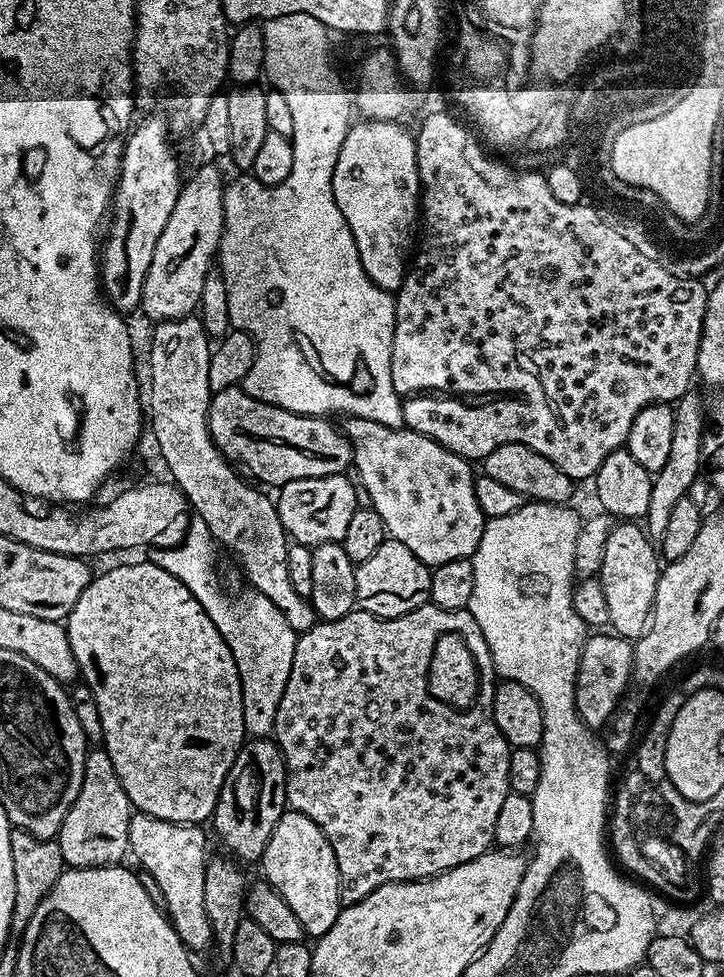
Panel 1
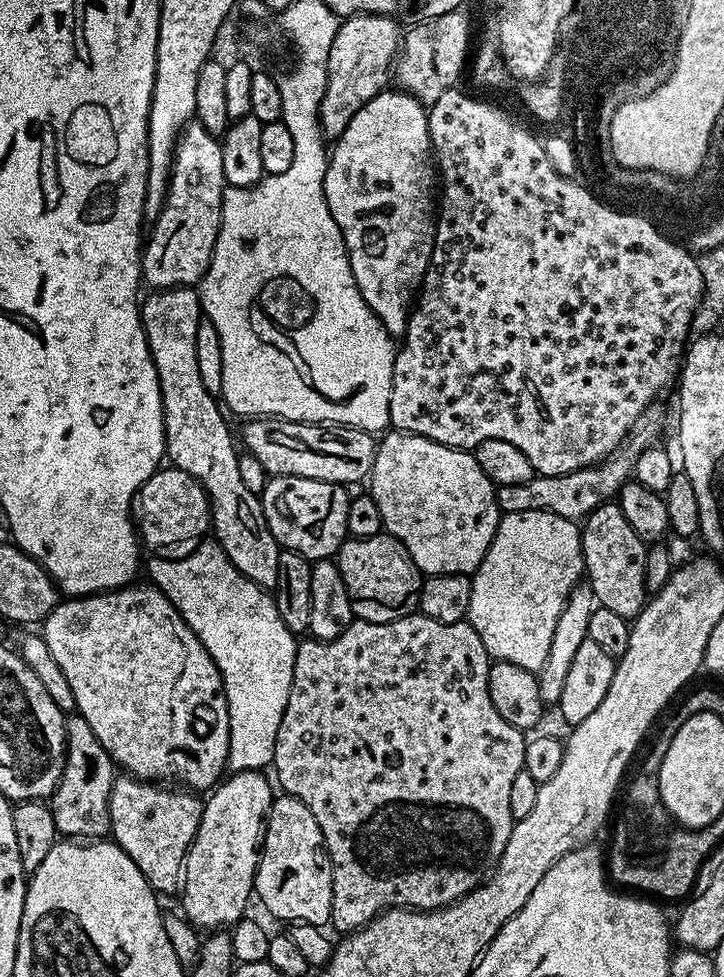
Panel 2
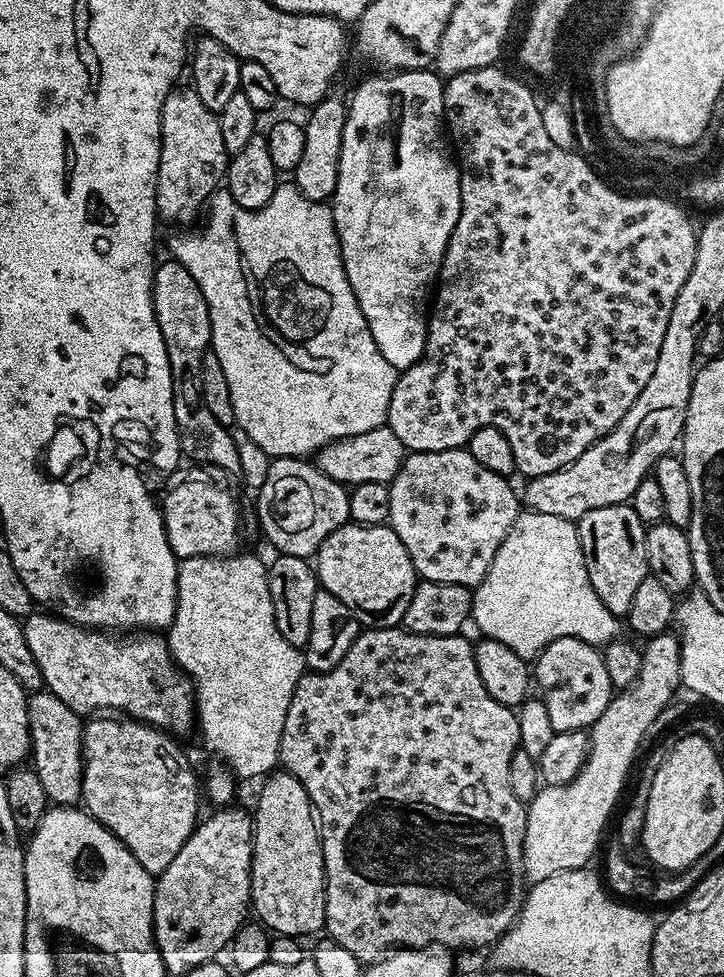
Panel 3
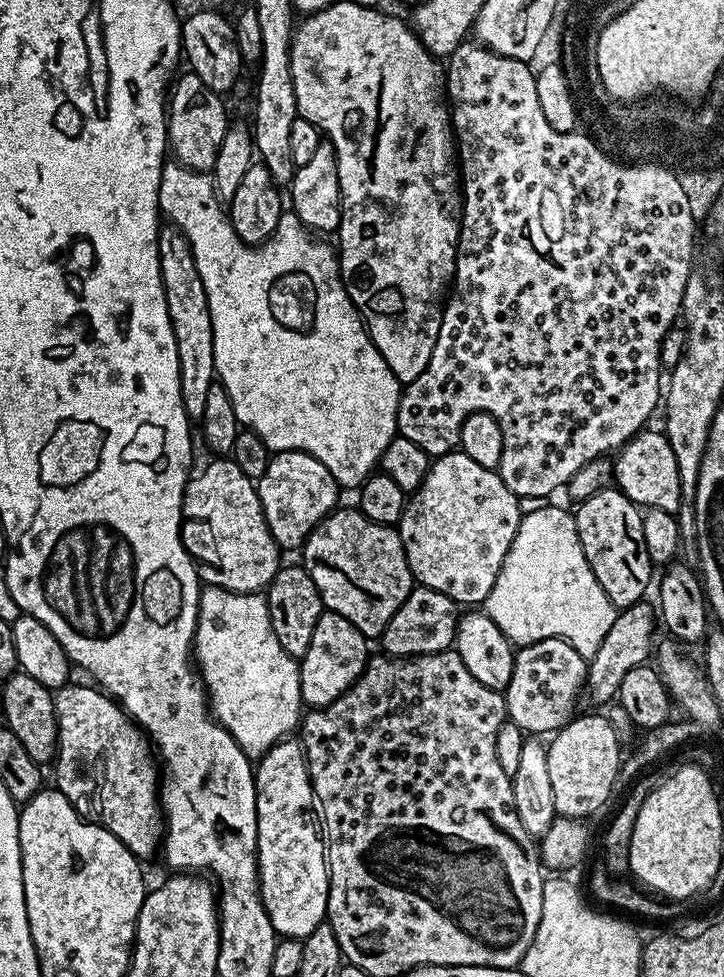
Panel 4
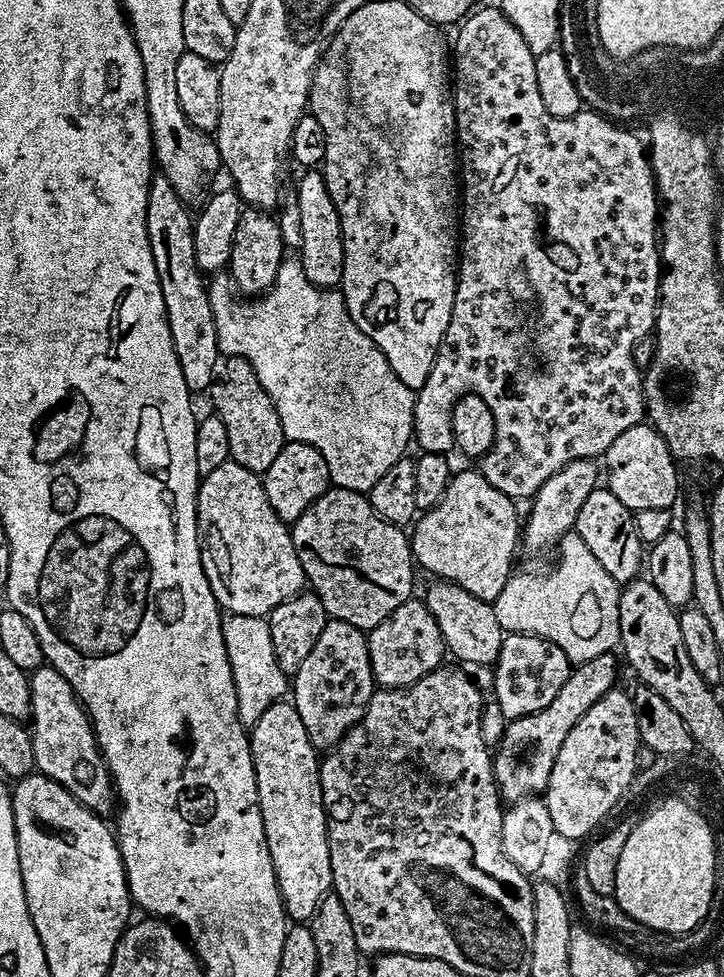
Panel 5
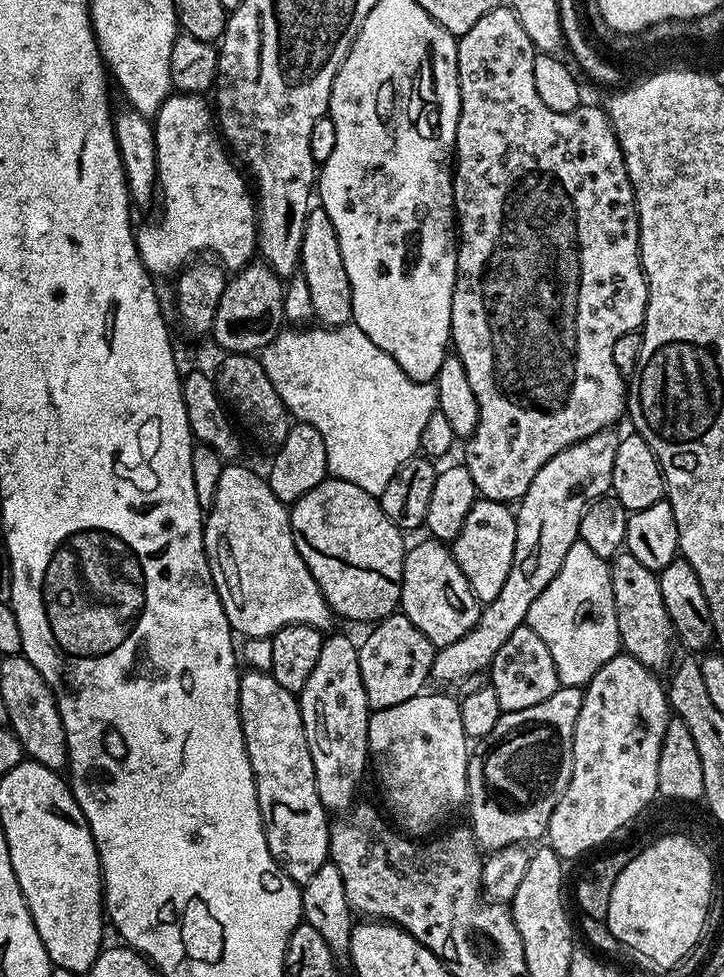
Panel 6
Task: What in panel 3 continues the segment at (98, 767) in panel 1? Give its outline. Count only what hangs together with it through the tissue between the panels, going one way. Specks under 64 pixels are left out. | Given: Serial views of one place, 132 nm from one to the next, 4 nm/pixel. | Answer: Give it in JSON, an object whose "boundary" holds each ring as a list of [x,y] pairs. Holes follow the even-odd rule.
{"boundary":[[[34,692],[28,698],[28,729],[32,739],[30,764],[42,781],[49,801],[56,806],[79,805],[84,777],[84,724],[81,713],[70,710],[70,706],[66,706],[66,702],[52,692]]]}

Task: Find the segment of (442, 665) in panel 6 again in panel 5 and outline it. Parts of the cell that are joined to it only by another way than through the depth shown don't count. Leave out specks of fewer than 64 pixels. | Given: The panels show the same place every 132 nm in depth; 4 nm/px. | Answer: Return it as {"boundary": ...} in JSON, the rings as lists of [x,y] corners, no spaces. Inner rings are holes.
{"boundary":[[[575,460],[570,462],[558,474],[546,478],[536,495],[531,497],[532,513],[522,524],[522,544],[533,548],[536,552],[544,552],[555,545],[560,537],[565,536],[576,527],[578,510],[582,510],[582,502],[590,498],[590,494],[598,487],[596,468],[592,460]]]}

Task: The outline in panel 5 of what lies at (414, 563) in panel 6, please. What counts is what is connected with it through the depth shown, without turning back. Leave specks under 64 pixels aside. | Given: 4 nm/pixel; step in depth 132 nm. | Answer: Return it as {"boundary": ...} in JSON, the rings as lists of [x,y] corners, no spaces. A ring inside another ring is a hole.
{"boundary":[[[439,578],[431,581],[428,593],[422,596],[424,604],[434,614],[438,622],[438,630],[442,630],[445,649],[457,656],[459,663],[495,665],[498,654],[502,650],[502,642],[506,635],[503,626],[498,622],[495,607],[489,601],[482,598],[474,598],[466,590],[462,590],[456,584]]]}

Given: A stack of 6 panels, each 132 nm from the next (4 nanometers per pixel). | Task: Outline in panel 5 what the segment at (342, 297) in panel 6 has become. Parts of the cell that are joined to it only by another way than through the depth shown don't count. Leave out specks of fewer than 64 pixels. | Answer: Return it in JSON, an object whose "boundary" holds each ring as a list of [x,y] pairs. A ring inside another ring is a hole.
{"boundary":[[[308,170],[303,175],[294,184],[303,237],[298,259],[311,284],[335,289],[344,278],[344,239],[340,237],[340,215],[330,198],[330,190],[326,190],[323,171]]]}

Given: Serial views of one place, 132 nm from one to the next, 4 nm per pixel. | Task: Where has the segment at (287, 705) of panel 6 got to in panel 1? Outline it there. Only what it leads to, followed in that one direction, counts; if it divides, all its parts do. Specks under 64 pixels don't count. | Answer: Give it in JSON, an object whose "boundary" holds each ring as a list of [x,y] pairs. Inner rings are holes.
{"boundary":[[[285,811],[266,842],[263,879],[284,899],[309,937],[319,938],[340,917],[340,875],[334,850],[322,830],[306,814]]]}

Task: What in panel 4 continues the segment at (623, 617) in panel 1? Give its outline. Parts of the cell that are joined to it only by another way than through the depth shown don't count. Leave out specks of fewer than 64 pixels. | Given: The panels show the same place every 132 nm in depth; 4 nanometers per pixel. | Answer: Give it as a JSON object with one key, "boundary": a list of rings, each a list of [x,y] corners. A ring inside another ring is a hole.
{"boundary":[[[615,486],[601,488],[590,498],[579,501],[577,508],[580,509],[575,509],[574,515],[578,538],[582,542],[586,562],[590,562],[594,578],[598,578],[598,586],[606,590],[606,598],[610,598],[617,610],[641,603],[647,597],[644,595],[648,592],[654,571],[646,550],[646,538],[642,534],[641,509]]]}

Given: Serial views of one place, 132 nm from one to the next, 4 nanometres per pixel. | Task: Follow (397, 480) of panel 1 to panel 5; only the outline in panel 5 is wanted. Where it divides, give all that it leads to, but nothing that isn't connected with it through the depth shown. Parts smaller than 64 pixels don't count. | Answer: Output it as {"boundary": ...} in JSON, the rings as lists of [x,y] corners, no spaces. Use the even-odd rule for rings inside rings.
{"boundary":[[[478,470],[457,471],[449,480],[442,498],[435,506],[427,509],[411,529],[410,543],[415,563],[419,567],[421,564],[426,571],[433,572],[433,577],[448,580],[474,594],[474,598],[496,601],[498,594],[502,594],[502,586],[506,586],[508,577],[513,575],[512,555],[515,554],[516,544],[518,548],[518,541],[522,536],[522,520],[521,517],[516,517],[516,504],[517,501],[502,494],[498,486],[490,486],[490,482],[486,482],[486,478]]]}

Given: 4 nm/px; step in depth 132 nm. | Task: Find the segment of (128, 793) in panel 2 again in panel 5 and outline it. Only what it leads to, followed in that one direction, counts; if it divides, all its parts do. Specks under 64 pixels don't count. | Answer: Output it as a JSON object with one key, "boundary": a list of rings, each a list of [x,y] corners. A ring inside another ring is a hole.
{"boundary":[[[51,666],[35,668],[28,677],[28,685],[32,699],[30,731],[34,746],[35,771],[41,776],[48,776],[54,782],[58,782],[78,803],[86,805],[97,816],[107,817],[107,812],[111,813],[114,808],[112,773],[104,764],[104,755],[101,754],[100,748],[96,744],[96,736],[92,732],[92,722],[84,710],[80,697],[74,694],[70,682],[66,682],[66,678],[62,678],[62,674],[58,674],[58,670],[54,670]]]}

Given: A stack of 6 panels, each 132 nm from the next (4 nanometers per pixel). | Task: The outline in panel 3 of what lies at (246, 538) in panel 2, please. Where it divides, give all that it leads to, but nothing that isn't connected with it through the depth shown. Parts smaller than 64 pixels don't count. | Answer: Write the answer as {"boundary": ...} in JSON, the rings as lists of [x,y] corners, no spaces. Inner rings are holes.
{"boundary":[[[171,258],[157,263],[156,273],[152,279],[152,305],[158,322],[158,330],[162,330],[162,342],[166,342],[166,354],[170,358],[170,374],[172,375],[172,397],[174,398],[174,418],[180,439],[180,450],[189,461],[201,465],[213,464],[224,472],[239,473],[238,451],[232,441],[233,433],[223,428],[206,410],[200,397],[200,375],[202,374],[202,358],[212,342],[212,323],[210,310],[206,306],[206,298],[194,278],[190,278],[190,270],[182,266],[179,260]]]}

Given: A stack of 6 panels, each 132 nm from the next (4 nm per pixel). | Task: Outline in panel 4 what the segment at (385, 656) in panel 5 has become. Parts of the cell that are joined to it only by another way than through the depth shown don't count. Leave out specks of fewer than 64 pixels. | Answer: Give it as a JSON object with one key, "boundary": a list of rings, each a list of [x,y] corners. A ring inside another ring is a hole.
{"boundary":[[[423,586],[413,587],[412,592],[394,610],[394,618],[378,638],[383,651],[389,656],[421,656],[435,652],[449,651],[456,642],[456,627],[460,621],[461,609],[442,590],[430,590]]]}

